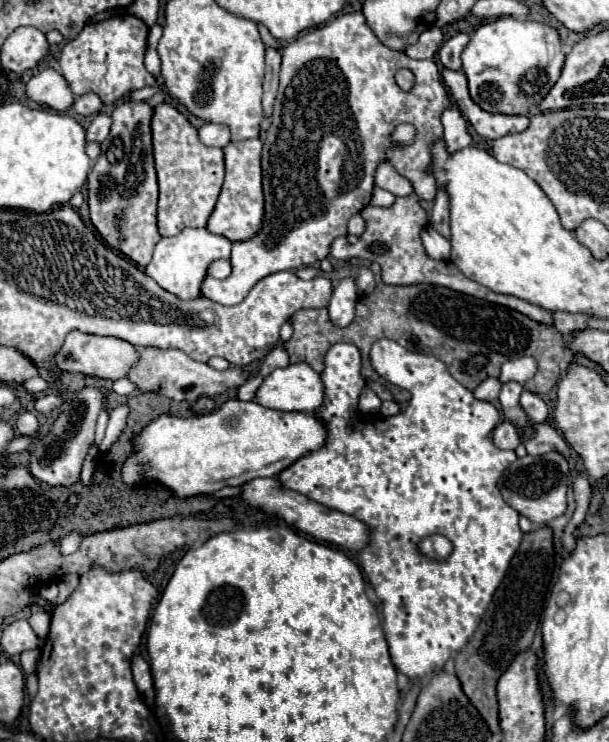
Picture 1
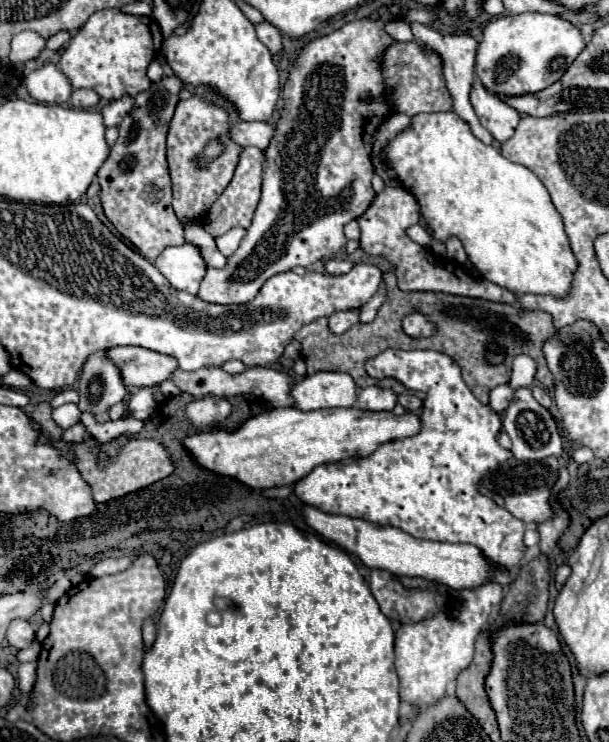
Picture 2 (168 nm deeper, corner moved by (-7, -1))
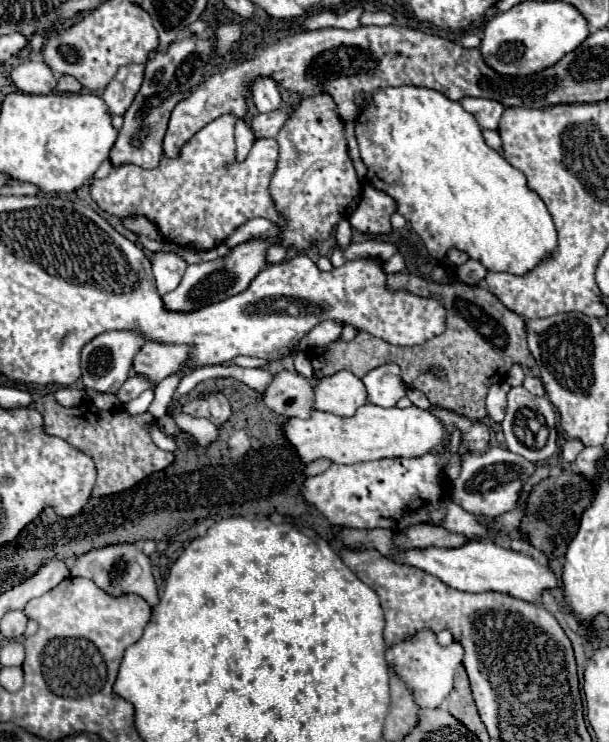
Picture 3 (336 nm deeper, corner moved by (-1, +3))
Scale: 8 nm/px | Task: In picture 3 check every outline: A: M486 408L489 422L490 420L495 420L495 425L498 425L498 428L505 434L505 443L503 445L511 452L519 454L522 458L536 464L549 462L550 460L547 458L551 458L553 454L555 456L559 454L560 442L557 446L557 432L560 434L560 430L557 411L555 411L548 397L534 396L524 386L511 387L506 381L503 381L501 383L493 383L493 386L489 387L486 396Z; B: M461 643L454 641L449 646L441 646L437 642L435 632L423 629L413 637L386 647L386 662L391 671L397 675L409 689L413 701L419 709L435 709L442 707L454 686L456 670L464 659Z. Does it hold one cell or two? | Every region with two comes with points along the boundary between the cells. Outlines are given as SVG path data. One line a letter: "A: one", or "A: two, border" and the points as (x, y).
A: two, border (512, 387), (506, 394), (504, 416), (497, 424)
B: one

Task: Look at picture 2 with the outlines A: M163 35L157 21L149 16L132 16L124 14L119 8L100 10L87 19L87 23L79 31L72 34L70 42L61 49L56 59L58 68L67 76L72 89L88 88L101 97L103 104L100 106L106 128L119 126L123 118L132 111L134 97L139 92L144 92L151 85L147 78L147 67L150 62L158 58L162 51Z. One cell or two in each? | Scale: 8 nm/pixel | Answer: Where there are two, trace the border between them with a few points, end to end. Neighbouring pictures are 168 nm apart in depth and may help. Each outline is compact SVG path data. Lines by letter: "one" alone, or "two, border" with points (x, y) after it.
A: two, border (134, 96), (130, 93), (124, 93), (116, 99), (103, 102)

